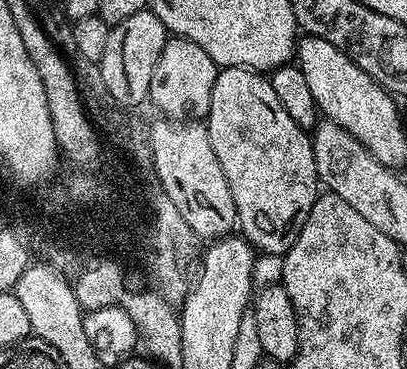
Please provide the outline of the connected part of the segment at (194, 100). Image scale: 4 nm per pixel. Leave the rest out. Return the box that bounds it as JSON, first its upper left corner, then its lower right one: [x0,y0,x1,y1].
[150,36,219,122]

